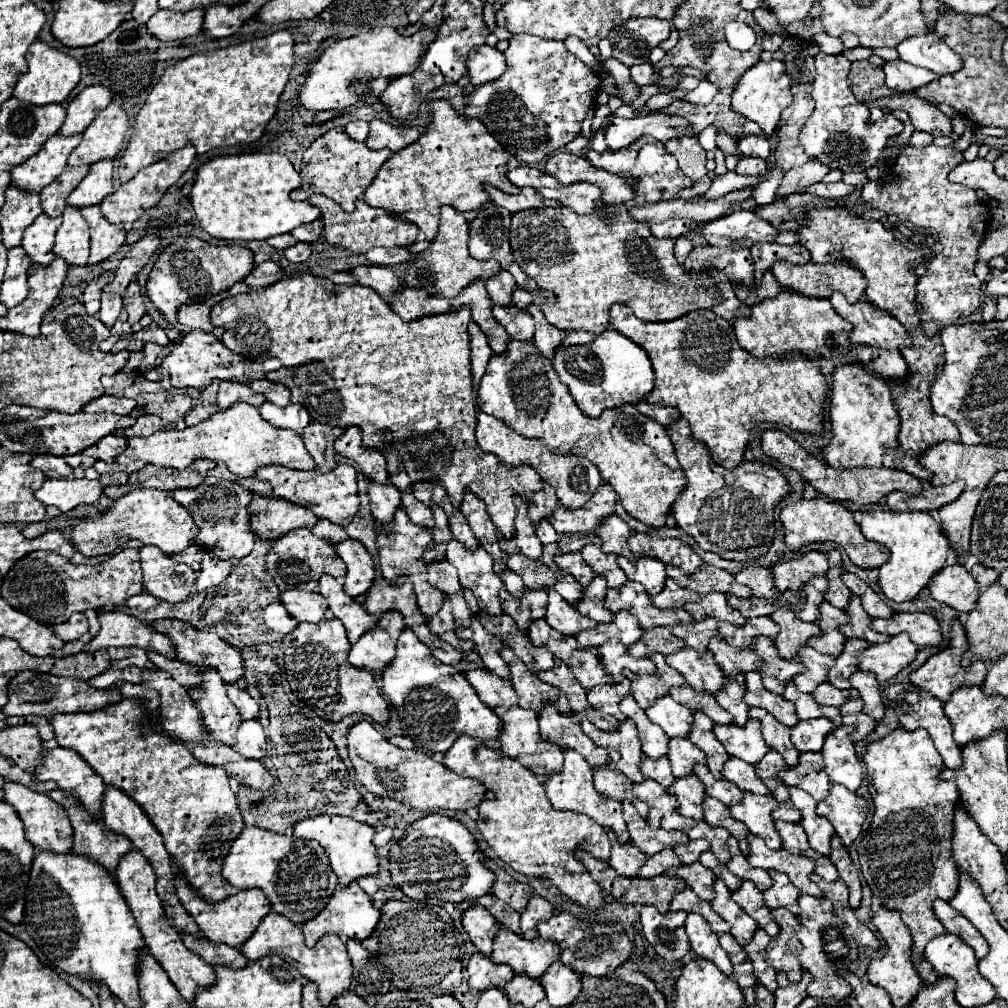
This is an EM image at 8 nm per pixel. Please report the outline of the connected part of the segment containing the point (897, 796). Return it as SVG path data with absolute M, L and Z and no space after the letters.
M902 727L890 731L884 739L870 741L866 745L864 763L870 773L870 783L876 791L872 791L874 801L874 817L868 827L868 831L862 833L860 845L858 845L858 863L862 877L866 879L870 891L874 897L880 899L880 903L888 909L896 909L902 915L904 925L910 929L914 947L912 947L912 959L918 967L920 977L930 983L936 979L936 973L920 955L924 953L924 943L932 939L932 935L944 933L942 923L936 919L932 911L934 899L952 899L958 887L958 869L952 857L952 815L954 807L958 803L958 789L952 781L942 781L940 771L944 769L944 763L940 759L940 753L936 751L930 735L926 729L918 731L906 731Z

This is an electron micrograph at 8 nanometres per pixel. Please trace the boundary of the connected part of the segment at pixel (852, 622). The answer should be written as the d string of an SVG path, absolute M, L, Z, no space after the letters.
M856 595L850 597L846 615L848 615L848 623L840 625L840 629L838 629L842 635L846 635L846 637L860 637L860 639L866 639L868 643L882 643L882 641L890 639L890 637L886 637L882 633L876 633L876 631L872 631L868 627L870 615L862 609L860 599Z

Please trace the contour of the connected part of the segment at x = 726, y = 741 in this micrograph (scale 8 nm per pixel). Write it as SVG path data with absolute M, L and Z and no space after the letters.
M748 719L746 725L714 725L714 735L724 745L724 749L730 755L736 755L738 759L744 759L746 763L758 763L760 757L764 757L764 751L768 751L768 745L762 739L760 723L756 719Z

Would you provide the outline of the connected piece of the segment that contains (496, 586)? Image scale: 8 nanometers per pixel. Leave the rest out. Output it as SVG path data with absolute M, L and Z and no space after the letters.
M450 539L446 543L446 559L458 569L460 585L474 591L480 611L488 615L500 615L502 607L498 601L498 591L502 587L502 579L494 573L488 551L482 545L468 549L458 539Z

